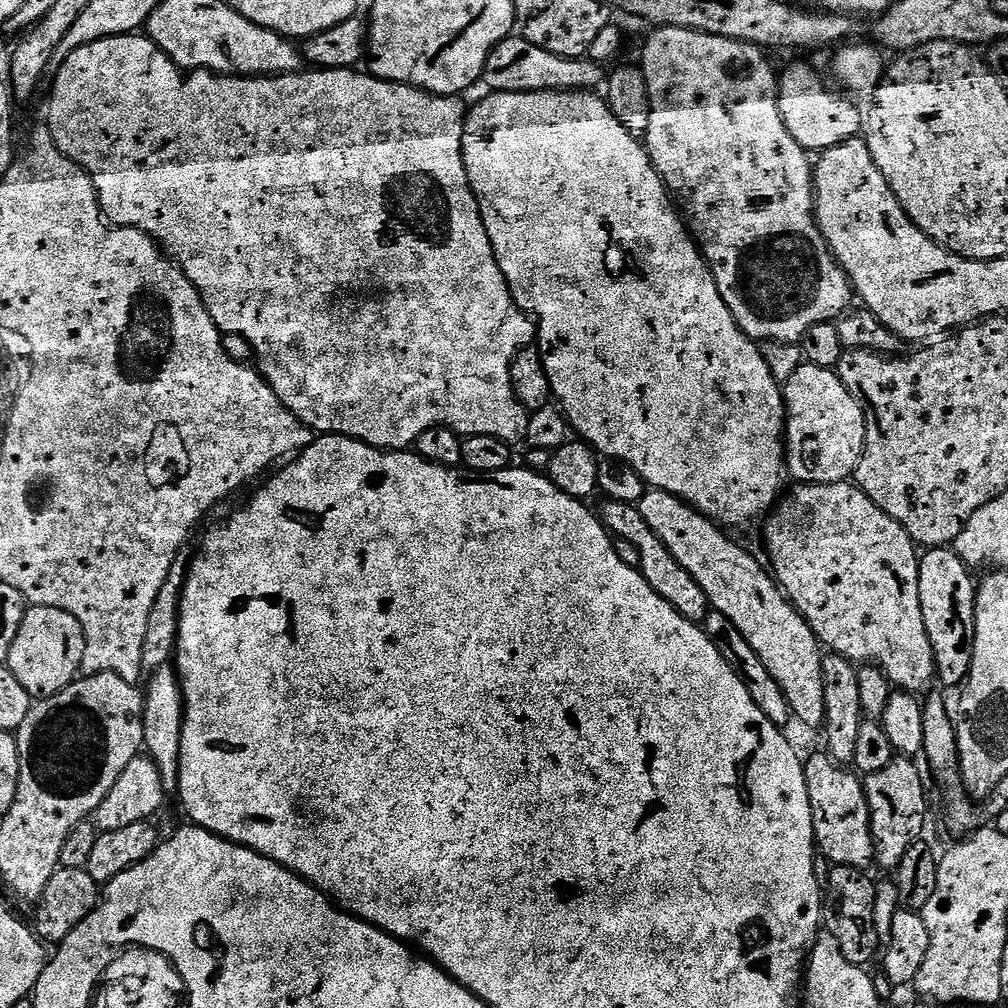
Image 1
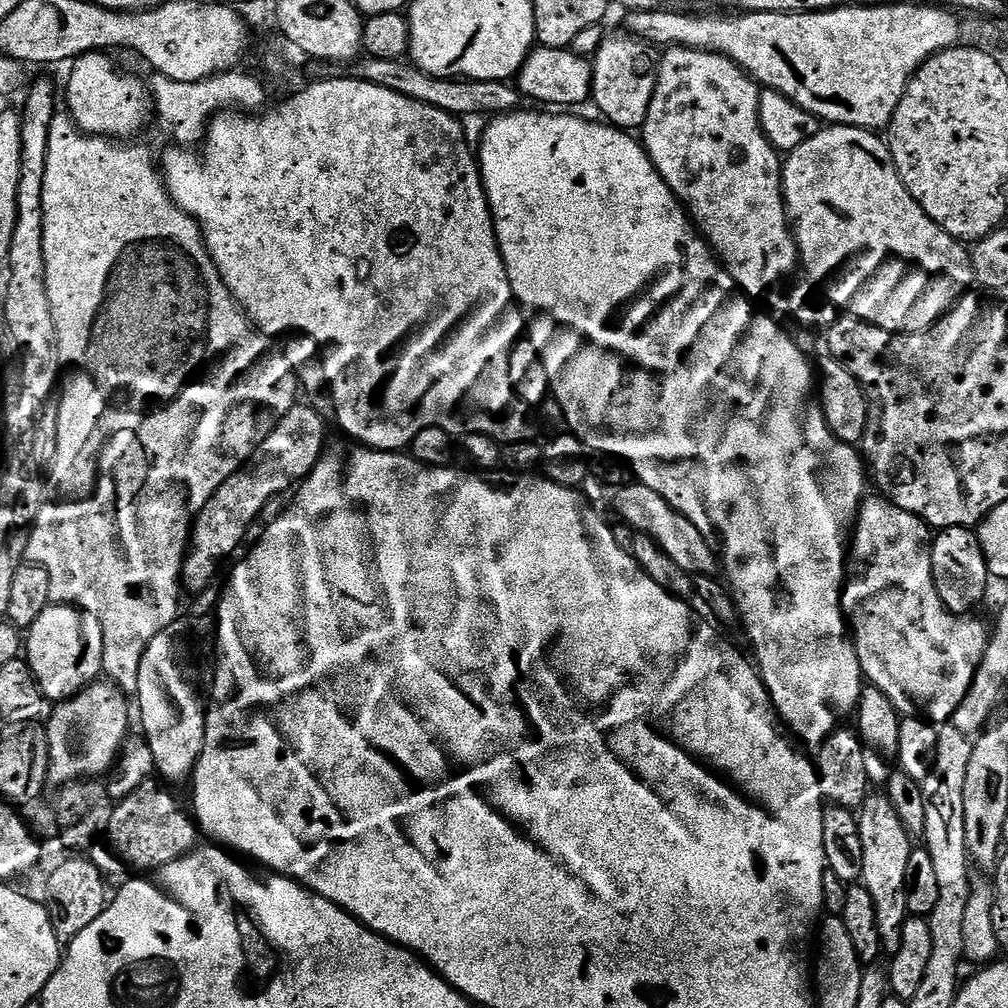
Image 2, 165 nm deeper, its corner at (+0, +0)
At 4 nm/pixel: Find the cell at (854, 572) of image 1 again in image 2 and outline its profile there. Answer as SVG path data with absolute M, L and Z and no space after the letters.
M883 498L865 499L861 503L859 513L854 525L854 531L850 536L850 560L851 563L846 568L846 579L840 594L840 606L844 613L847 627L850 629L850 639L856 649L856 657L860 663L860 671L863 679L867 681L873 689L880 691L896 708L899 715L904 718L919 717L921 712L925 721L931 722L933 725L939 726L945 720L950 718L950 714L954 714L954 710L958 710L958 706L962 702L962 698L966 698L966 690L970 690L970 682L974 678L976 668L982 662L984 651L988 645L988 637L990 635L989 625L983 624L980 620L975 620L975 615L964 614L956 615L948 611L944 607L944 603L938 598L936 587L932 581L932 558L930 555L930 532L923 520L919 520L914 514L910 514L906 510L902 510L898 506L888 503Z

